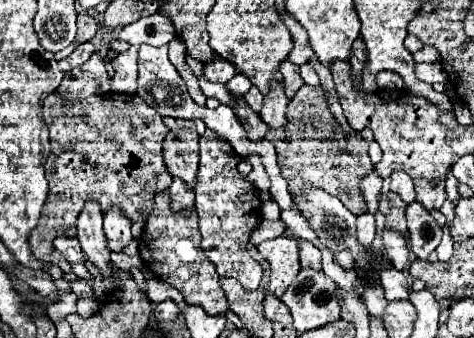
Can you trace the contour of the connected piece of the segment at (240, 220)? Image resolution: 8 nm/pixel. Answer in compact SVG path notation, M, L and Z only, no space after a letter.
M205 130L201 136L201 158L199 158L199 174L195 184L195 210L199 216L199 232L201 232L201 248L205 256L215 264L219 276L231 276L241 282L243 288L255 290L263 278L263 268L255 262L247 252L247 242L251 232L257 228L261 220L261 200L257 188L245 180L243 174L237 172L239 156L231 148L231 144L217 136L213 130Z

